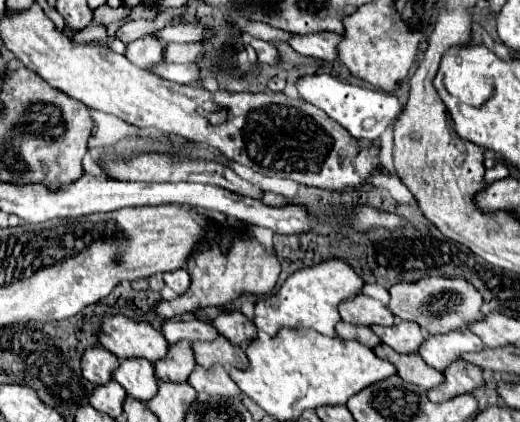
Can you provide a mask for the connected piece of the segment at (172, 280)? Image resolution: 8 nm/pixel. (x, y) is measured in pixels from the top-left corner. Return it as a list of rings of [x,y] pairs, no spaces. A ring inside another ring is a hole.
[[[180,268],[180,270],[174,270],[174,272],[166,272],[164,274],[164,282],[180,296],[190,286],[190,274],[188,274],[186,268]]]

